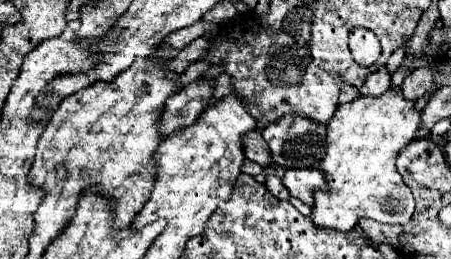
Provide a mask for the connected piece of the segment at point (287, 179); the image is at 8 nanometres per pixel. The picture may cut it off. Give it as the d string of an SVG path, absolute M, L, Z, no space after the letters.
M314 167L288 169L282 177L282 183L292 197L298 197L302 203L312 207L312 191L314 187L322 187L322 175Z

